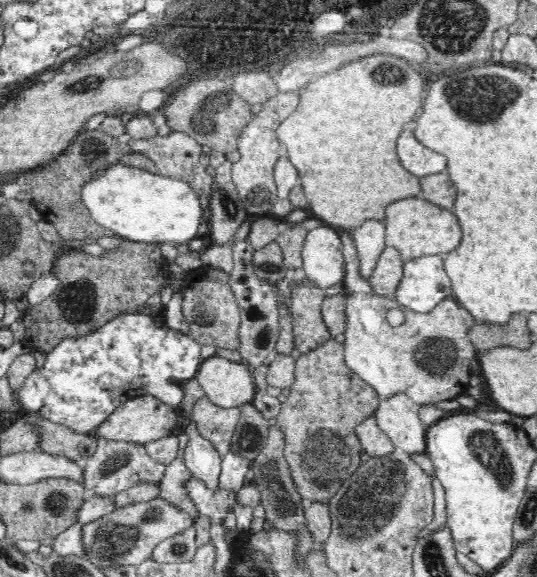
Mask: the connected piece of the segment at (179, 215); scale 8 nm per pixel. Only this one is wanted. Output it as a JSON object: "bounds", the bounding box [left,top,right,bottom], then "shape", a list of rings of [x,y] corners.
{"bounds":[80,160,205,249],"shape":[[[120,160],[90,178],[82,186],[80,196],[95,224],[112,230],[118,238],[159,245],[174,242],[180,249],[205,244],[196,234],[198,226],[204,222],[200,201],[192,187],[180,179],[127,165]]]}

